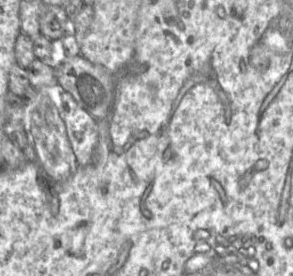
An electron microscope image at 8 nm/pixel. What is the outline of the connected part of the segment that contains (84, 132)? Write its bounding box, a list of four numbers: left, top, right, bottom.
[62,92,99,166]

